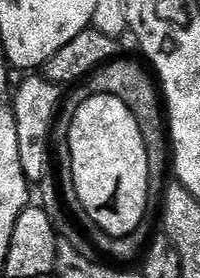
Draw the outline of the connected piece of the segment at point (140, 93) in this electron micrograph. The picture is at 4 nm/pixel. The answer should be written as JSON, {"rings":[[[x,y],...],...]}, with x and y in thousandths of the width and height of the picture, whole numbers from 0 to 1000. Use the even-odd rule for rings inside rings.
{"rings":[[[630,198],[545,219],[475,252],[450,277],[430,281],[430,345],[565,342],[665,399],[665,428],[715,464],[715,511],[725,543],[745,558],[745,615],[765,629],[840,619],[845,608],[845,439],[825,417],[825,378],[805,360],[805,320],[765,273],[760,252],[710,216],[650,219]],[[700,219],[700,223],[695,223]],[[715,234],[720,237],[715,237]]]}

